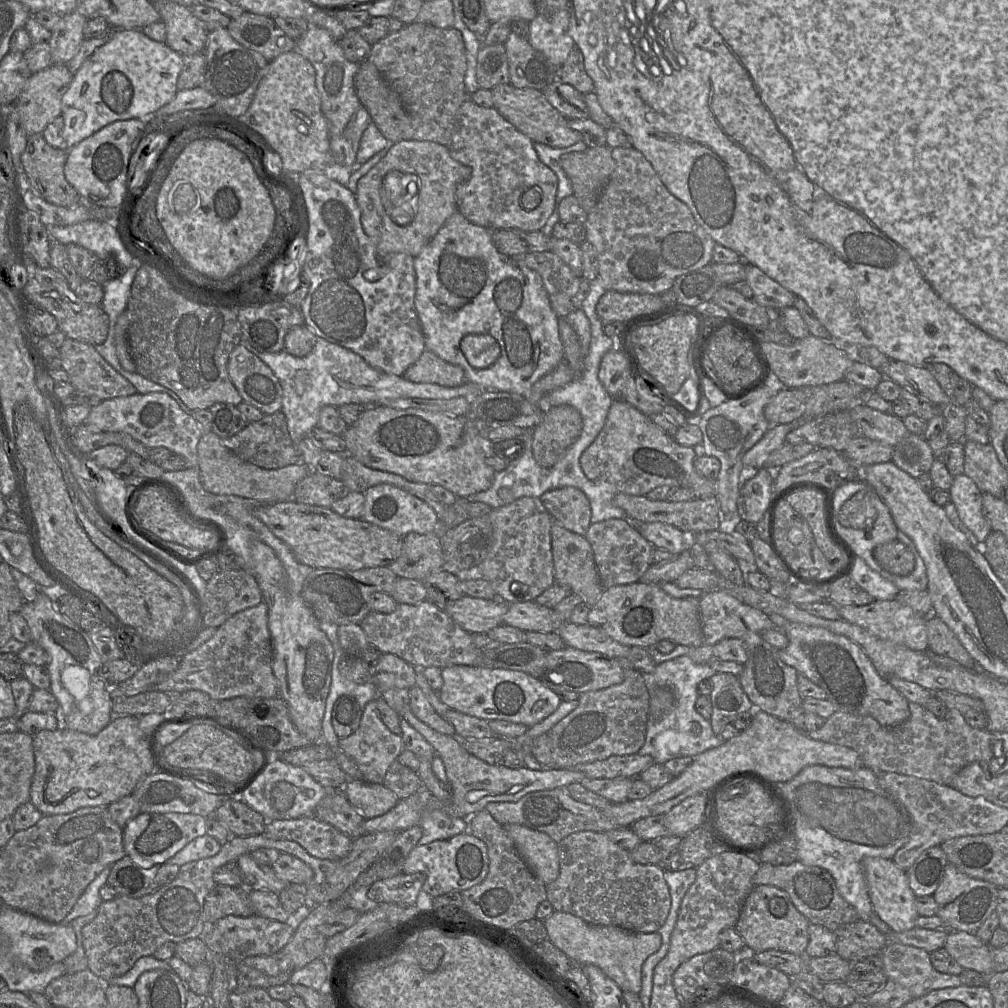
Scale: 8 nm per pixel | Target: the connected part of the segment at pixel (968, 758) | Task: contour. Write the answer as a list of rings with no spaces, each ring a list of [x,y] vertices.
[[[908,703],[910,716],[895,726],[883,726],[871,716],[836,711],[823,726],[806,735],[817,741],[849,747],[862,759],[863,765],[879,774],[898,773],[949,785],[952,778],[966,765],[978,762],[990,776],[990,762],[994,757],[992,733],[970,726],[963,714],[949,709],[944,717],[937,717],[924,706]]]

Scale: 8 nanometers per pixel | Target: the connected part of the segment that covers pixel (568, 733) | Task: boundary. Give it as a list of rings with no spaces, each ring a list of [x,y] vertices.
[[[615,658],[625,669],[625,679],[608,688],[579,694],[578,706],[550,730],[532,741],[531,753],[545,767],[573,769],[581,763],[604,760],[613,755],[636,754],[645,743],[649,721],[649,691],[643,674],[633,669],[627,658]]]

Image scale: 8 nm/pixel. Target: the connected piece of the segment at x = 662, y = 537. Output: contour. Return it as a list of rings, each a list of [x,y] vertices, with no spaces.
[[[662,522],[635,523],[639,533],[649,541],[654,548],[669,551],[671,554],[681,554],[689,544],[689,536],[680,529]]]

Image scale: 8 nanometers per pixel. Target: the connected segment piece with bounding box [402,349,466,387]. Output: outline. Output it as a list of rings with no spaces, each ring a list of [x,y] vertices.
[[[426,349],[402,376],[414,383],[434,383],[444,387],[457,387],[466,382],[462,367],[448,363]]]

